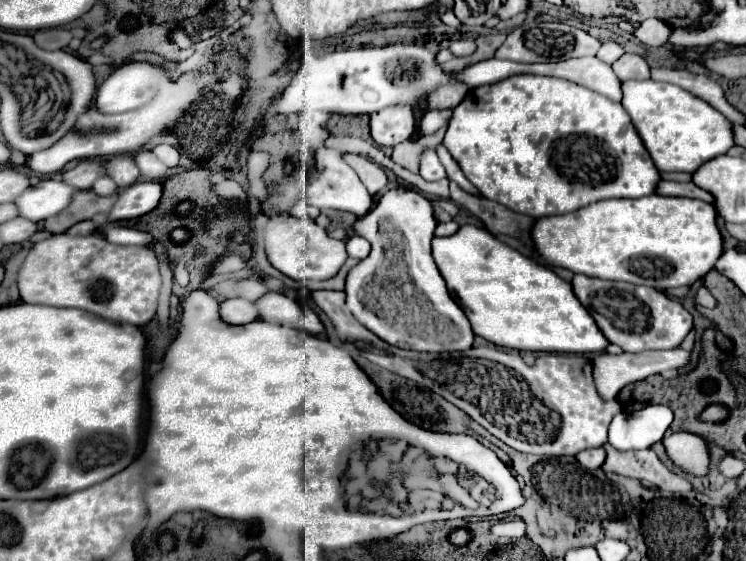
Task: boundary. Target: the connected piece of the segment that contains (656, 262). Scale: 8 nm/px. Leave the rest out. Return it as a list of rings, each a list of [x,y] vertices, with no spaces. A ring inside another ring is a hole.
[[[661,195],[609,199],[569,215],[535,219],[531,239],[539,257],[551,267],[655,289],[689,287],[705,277],[723,253],[715,217],[713,205],[699,199]]]

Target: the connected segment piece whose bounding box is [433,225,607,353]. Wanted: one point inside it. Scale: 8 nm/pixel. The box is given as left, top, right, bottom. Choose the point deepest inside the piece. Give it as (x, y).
(511, 301)

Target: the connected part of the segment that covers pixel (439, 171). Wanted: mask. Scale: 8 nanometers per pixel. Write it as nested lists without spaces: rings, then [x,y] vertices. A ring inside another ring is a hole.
[[[425,151],[421,157],[421,177],[427,181],[437,181],[445,177],[445,169],[435,151]]]

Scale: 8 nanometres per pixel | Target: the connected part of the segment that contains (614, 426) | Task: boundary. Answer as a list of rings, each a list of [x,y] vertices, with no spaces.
[[[647,405],[637,411],[623,411],[609,425],[609,443],[619,451],[649,449],[663,439],[663,433],[673,421],[673,411],[667,405]]]

